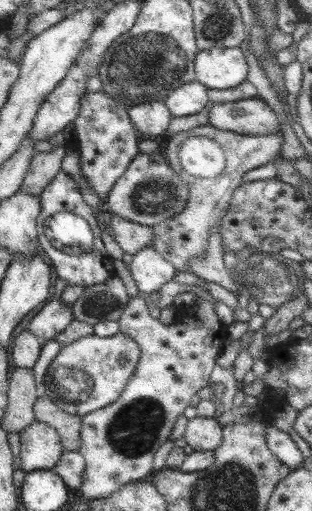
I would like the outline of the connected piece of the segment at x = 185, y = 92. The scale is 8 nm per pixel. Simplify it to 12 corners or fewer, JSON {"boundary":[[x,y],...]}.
{"boundary":[[200,82],[174,90],[164,104],[174,117],[198,114],[210,104]]}

